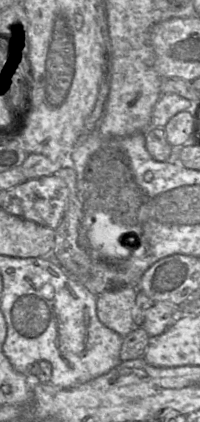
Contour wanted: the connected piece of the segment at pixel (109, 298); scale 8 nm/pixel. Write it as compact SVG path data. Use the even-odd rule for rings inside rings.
M131 286L114 287L97 296L97 316L99 321L122 337L134 328L132 310L135 306L137 288Z

